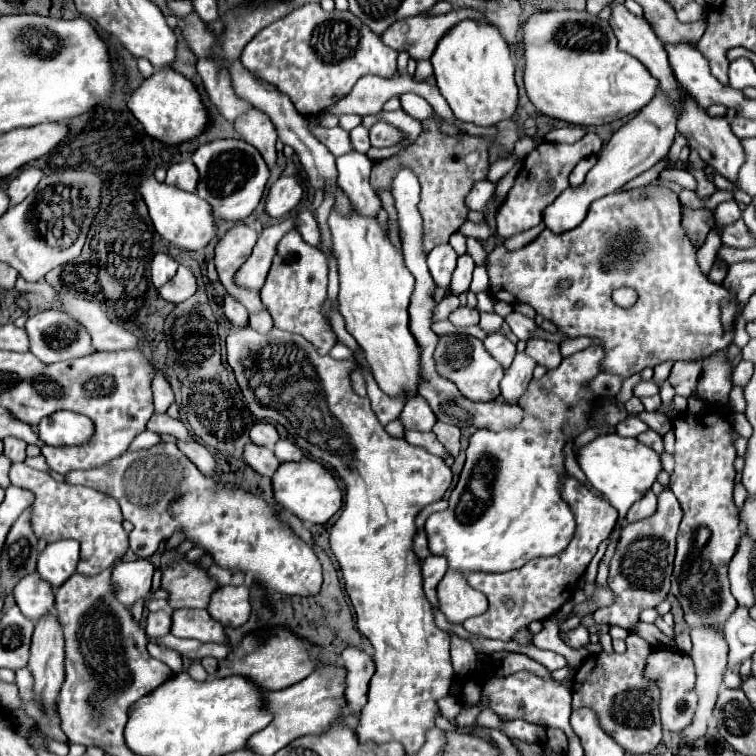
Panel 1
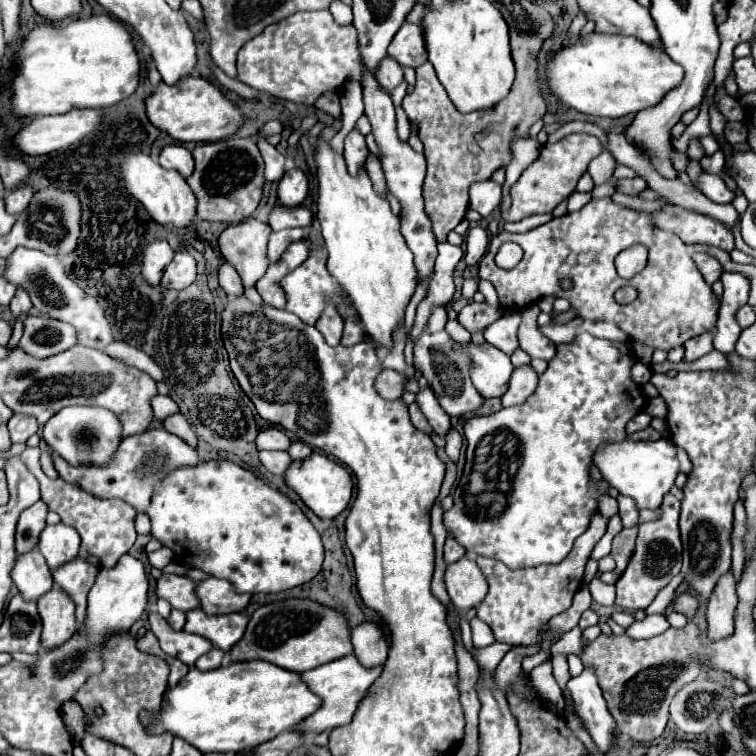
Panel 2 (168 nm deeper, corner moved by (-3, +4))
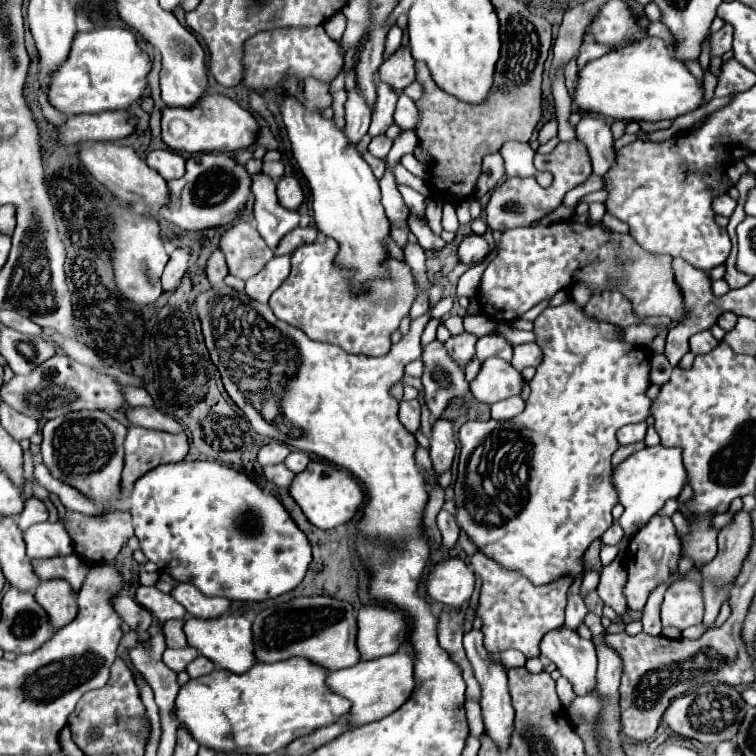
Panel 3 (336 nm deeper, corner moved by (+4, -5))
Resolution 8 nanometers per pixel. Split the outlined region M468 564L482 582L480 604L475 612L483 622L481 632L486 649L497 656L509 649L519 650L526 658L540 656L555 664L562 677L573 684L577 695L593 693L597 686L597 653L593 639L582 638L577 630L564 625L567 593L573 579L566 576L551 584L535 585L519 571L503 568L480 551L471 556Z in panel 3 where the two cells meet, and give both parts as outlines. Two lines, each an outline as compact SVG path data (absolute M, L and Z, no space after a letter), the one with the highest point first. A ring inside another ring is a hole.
M473 554L468 563L481 579L479 607L476 615L483 622L483 642L489 652L499 655L509 649L519 650L526 658L540 656L539 643L550 630L564 625L568 589L573 579L555 580L547 585L535 585L519 571L508 570L481 554Z
M562 625L550 630L542 637L539 649L540 657L546 662L555 664L562 677L573 684L573 690L577 695L584 696L595 691L595 686L597 686L597 653L593 639L582 638L577 630Z

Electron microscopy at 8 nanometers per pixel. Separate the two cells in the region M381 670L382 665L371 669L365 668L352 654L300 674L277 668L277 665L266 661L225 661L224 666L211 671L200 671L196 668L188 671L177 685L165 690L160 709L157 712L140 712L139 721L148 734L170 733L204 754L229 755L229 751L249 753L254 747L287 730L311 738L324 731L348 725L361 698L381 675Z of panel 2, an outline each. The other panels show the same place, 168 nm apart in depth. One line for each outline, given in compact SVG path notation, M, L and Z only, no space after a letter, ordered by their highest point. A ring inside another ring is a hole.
M349 654L336 661L300 673L303 684L307 686L311 693L320 698L321 705L314 713L292 727L292 732L311 738L319 735L319 733L324 733L324 731L331 731L337 727L348 725L352 721L361 698L381 675L381 670L382 665L371 669L365 668L360 661L357 661L355 655Z
M254 660L245 662L228 662L225 661L224 666L218 667L218 669L213 669L211 671L200 671L200 669L191 669L187 672L185 677L181 678L181 681L177 682L177 685L165 690L163 701L160 709L157 712L140 712L139 721L143 724L144 729L148 734L162 734L170 733L174 737L180 737L183 741L186 741L188 745L192 745L201 753L224 753L229 755L229 751L233 753L241 753L241 751L251 752L254 747L270 741L270 739L275 738L275 736L283 733L287 730L292 730L300 721L302 721L308 715L314 713L318 707L321 705L321 700L317 695L311 693L307 686L303 684L300 678L300 674L287 671L286 669L277 668L277 665L272 665L266 661Z

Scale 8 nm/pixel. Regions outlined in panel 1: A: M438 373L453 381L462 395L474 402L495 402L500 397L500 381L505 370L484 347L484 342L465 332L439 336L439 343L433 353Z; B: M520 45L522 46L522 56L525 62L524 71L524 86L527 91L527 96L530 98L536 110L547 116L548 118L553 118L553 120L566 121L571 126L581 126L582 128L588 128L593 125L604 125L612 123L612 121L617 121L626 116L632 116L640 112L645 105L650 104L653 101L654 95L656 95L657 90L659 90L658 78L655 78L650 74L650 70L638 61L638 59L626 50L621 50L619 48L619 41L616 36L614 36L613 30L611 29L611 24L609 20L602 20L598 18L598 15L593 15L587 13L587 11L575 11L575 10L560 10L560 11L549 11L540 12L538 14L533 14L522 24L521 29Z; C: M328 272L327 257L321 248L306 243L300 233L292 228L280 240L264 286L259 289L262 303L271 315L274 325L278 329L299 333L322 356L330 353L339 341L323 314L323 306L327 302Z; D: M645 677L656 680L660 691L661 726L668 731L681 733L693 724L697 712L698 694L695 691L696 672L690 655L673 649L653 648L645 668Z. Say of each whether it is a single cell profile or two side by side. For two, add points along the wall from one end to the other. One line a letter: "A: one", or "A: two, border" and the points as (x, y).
A: one
B: one
C: one
D: one

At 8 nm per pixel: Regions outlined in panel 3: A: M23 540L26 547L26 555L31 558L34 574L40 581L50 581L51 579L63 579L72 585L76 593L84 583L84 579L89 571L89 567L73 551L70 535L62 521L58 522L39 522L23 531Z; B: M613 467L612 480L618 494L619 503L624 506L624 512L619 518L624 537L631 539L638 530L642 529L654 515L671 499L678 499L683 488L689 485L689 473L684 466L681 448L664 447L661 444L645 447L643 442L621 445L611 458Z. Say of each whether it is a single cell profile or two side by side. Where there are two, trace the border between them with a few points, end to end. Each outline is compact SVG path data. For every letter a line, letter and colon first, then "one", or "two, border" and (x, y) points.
A: two, border (73, 553), (52, 556), (31, 559)
B: two, border (645, 447), (628, 455), (613, 469)

